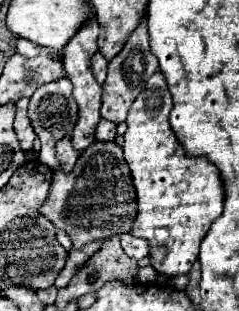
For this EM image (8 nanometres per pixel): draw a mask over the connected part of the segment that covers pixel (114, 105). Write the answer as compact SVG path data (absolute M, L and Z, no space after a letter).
M143 17L137 25L137 29L127 37L127 43L109 61L107 69L107 79L103 83L103 105L101 105L101 117L121 123L127 117L127 111L133 103L133 99L139 95L143 85L147 83L147 77L151 77L157 71L157 57L151 53L149 47L149 33L147 33L147 17Z

